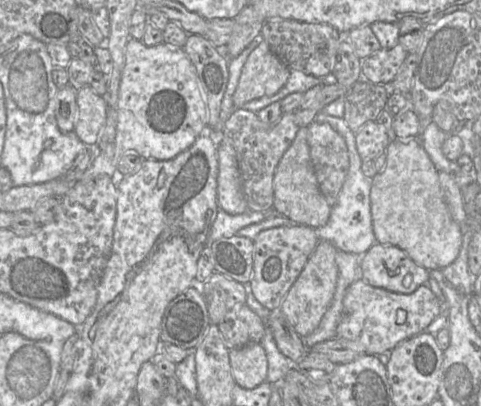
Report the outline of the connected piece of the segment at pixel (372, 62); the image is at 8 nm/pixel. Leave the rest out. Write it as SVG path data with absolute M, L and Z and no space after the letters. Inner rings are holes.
M399 43L391 49L380 49L361 60L362 79L373 84L390 85L407 56L408 52Z

